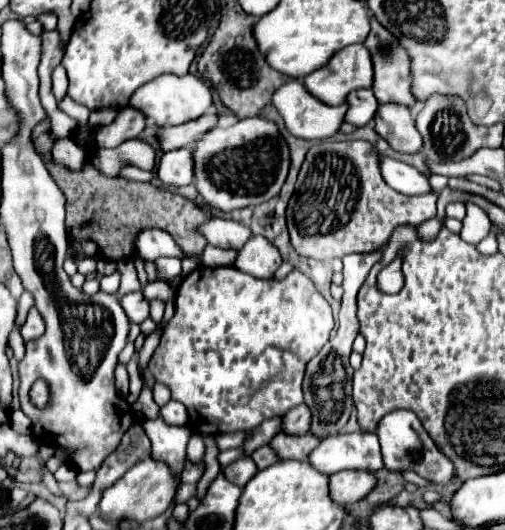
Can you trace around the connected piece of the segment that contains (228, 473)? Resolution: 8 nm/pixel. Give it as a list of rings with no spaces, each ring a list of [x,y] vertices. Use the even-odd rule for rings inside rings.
[[[239,458],[239,460],[231,462],[229,466],[225,466],[223,474],[225,474],[225,478],[229,482],[243,488],[257,474],[257,466],[255,466],[255,462],[251,458]]]

